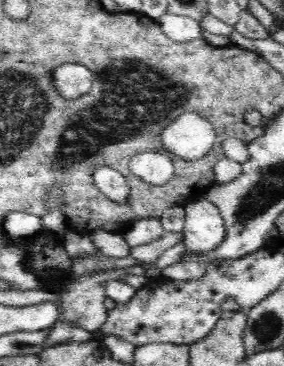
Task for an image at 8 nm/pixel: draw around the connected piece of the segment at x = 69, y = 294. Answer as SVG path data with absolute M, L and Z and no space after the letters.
M125 266L124 268L112 267L111 269L92 269L91 271L90 274L80 276L76 282L70 283L60 295L55 295L62 310L59 316L60 320L68 320L74 326L79 326L89 332L100 329L100 326L108 320L109 310L105 305L108 299L108 296L106 296L106 284L110 280L121 281L126 276L140 277L142 268L140 266Z

